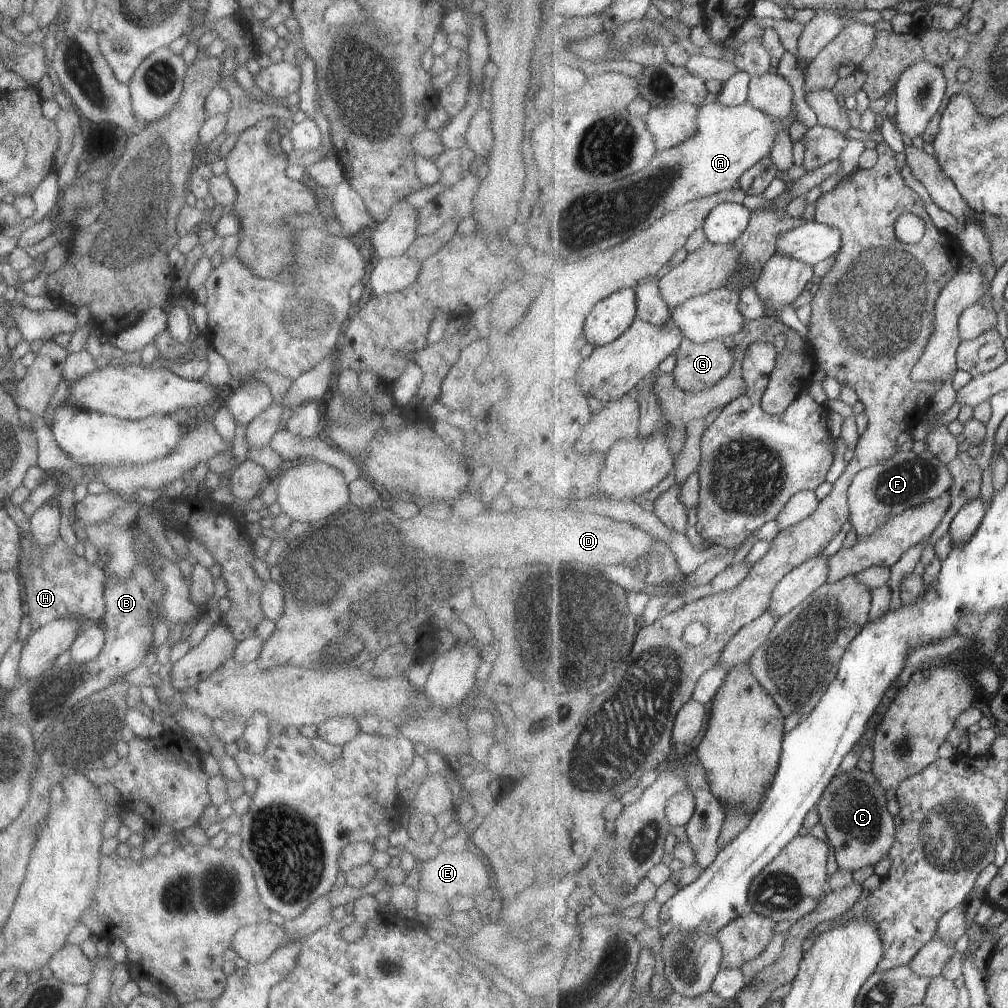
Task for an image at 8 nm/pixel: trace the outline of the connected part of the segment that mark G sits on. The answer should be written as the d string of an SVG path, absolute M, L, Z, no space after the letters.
M685 338L675 354L677 366L672 374L679 388L687 392L713 388L735 365L733 352L722 340L697 343Z

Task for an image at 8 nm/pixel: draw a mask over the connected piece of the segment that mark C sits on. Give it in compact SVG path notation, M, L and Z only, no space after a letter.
M858 768L835 776L834 781L818 803L820 823L835 849L838 869L855 872L865 866L875 866L889 856L897 843L895 816L887 810L886 791L878 784L875 772L861 771Z

